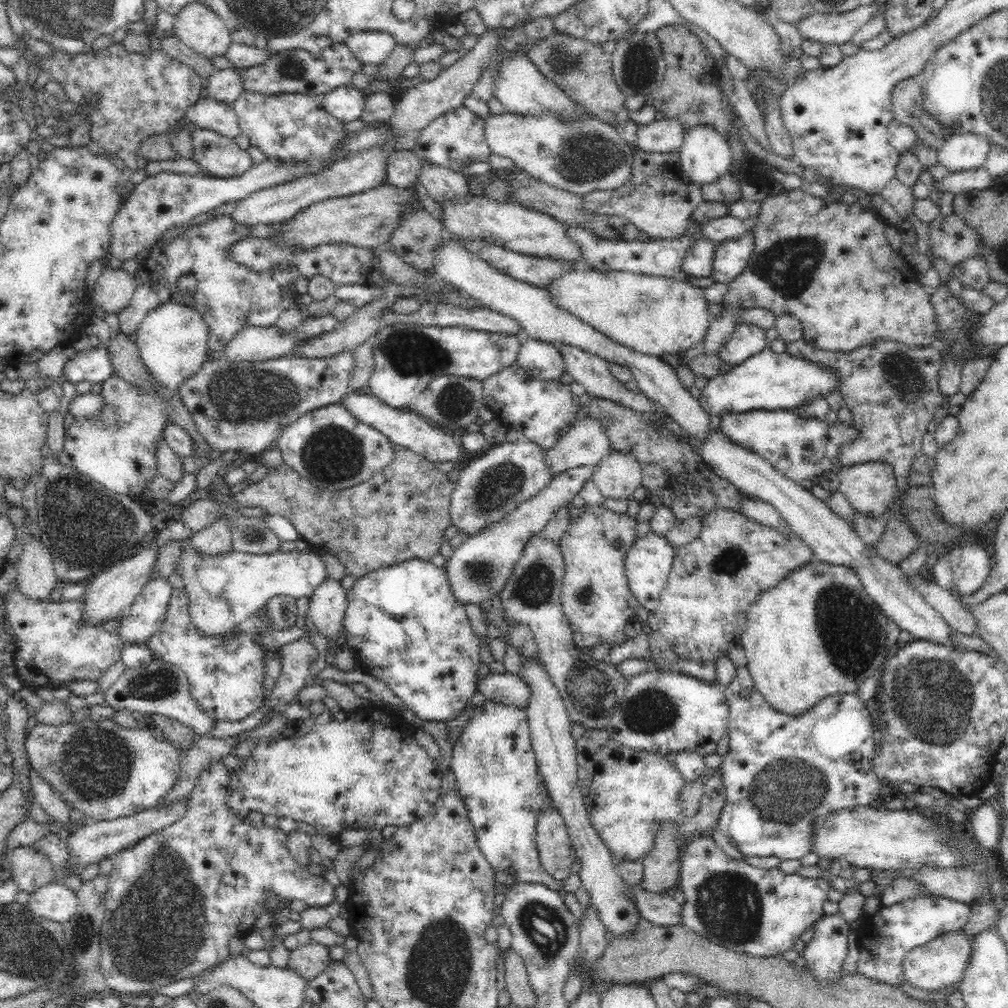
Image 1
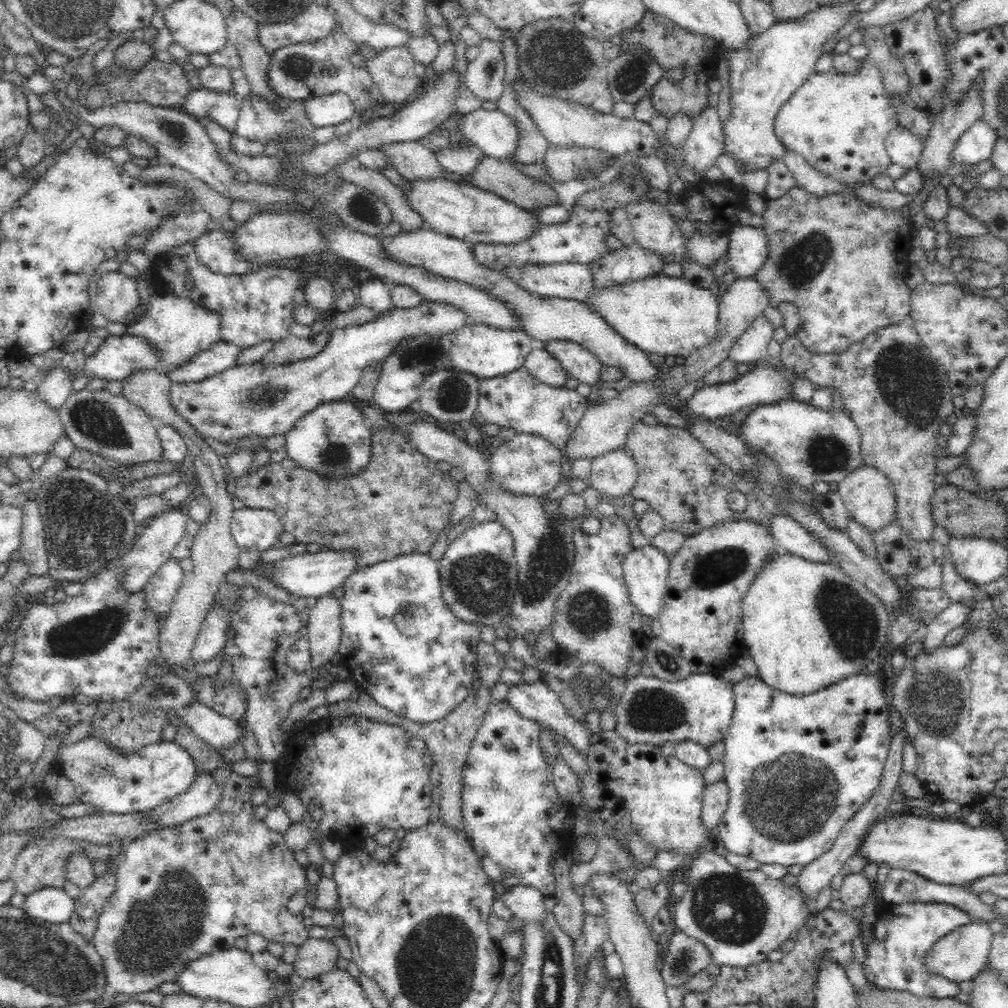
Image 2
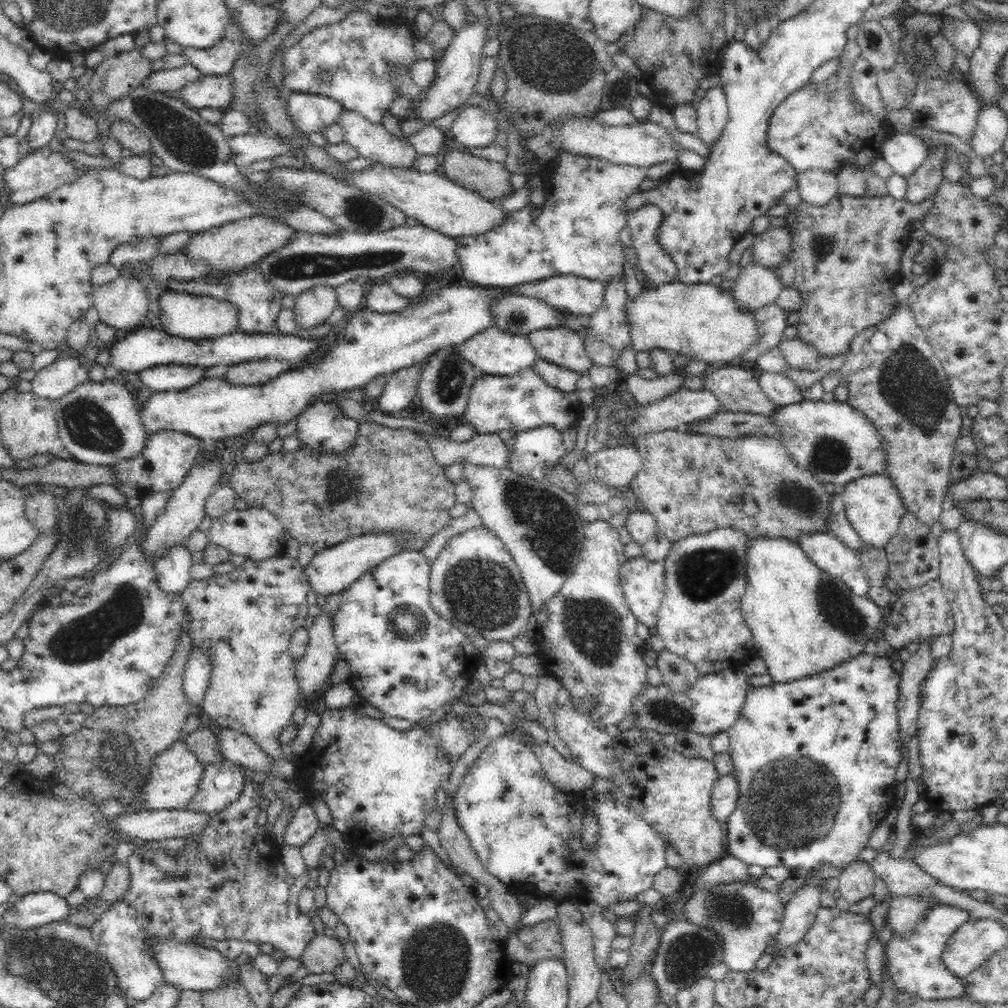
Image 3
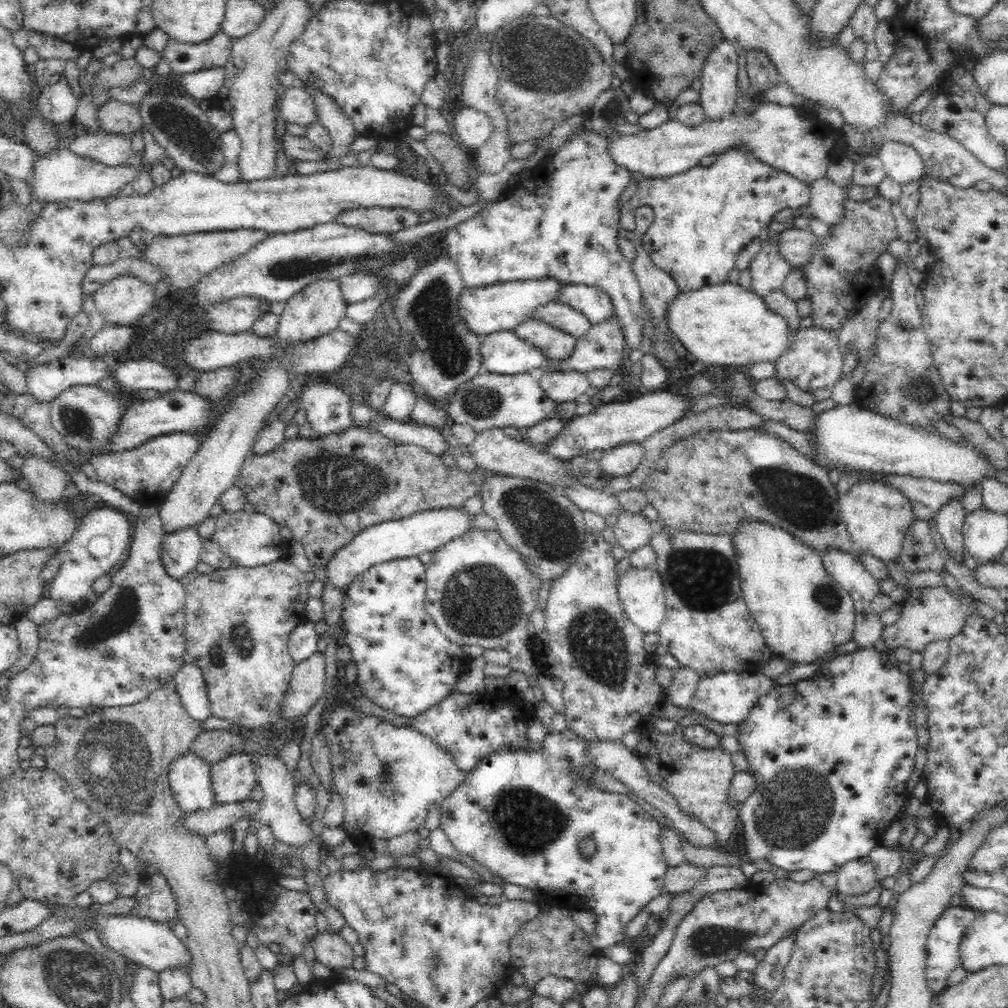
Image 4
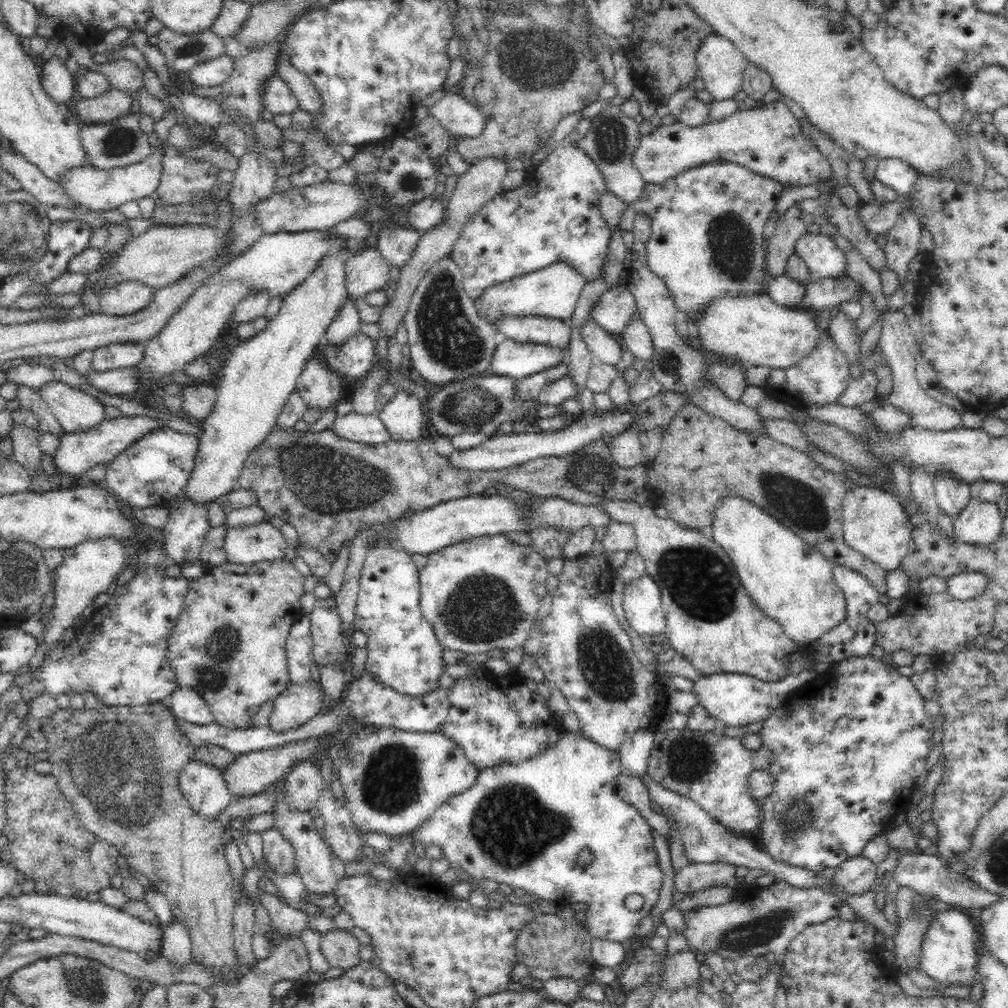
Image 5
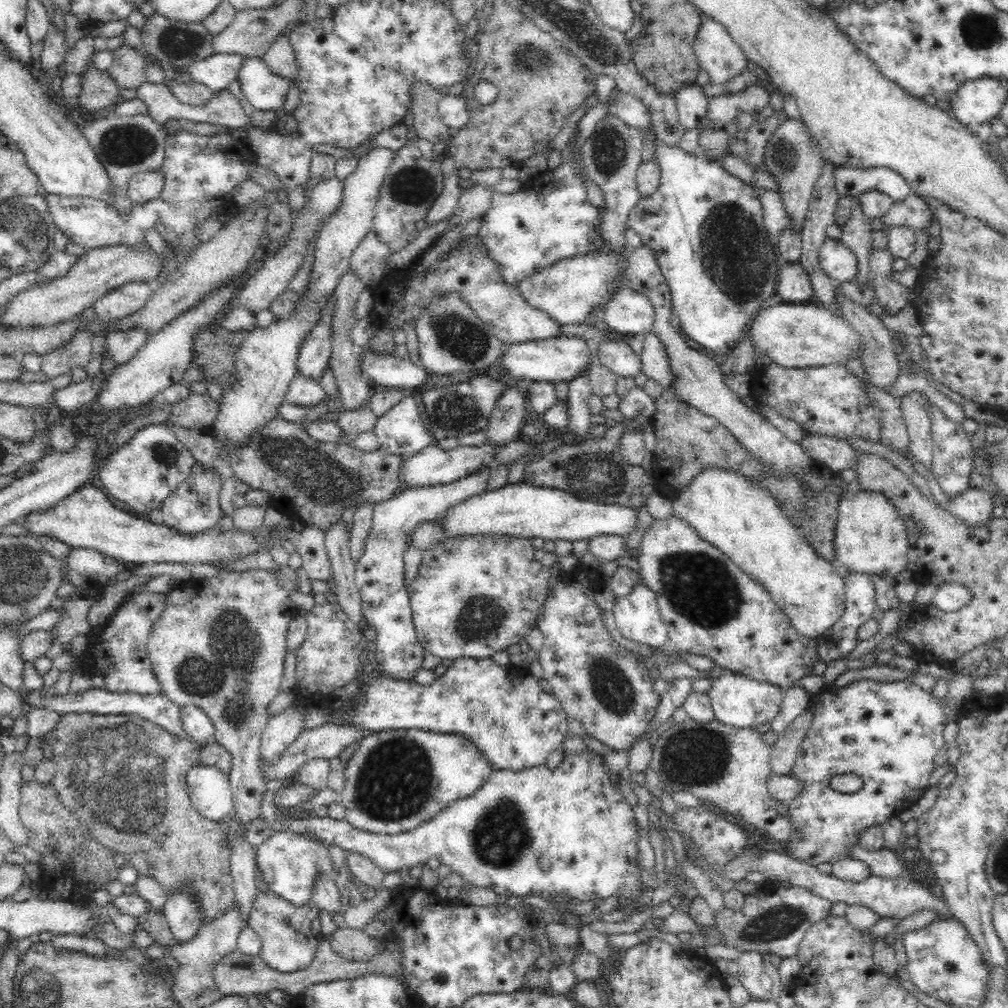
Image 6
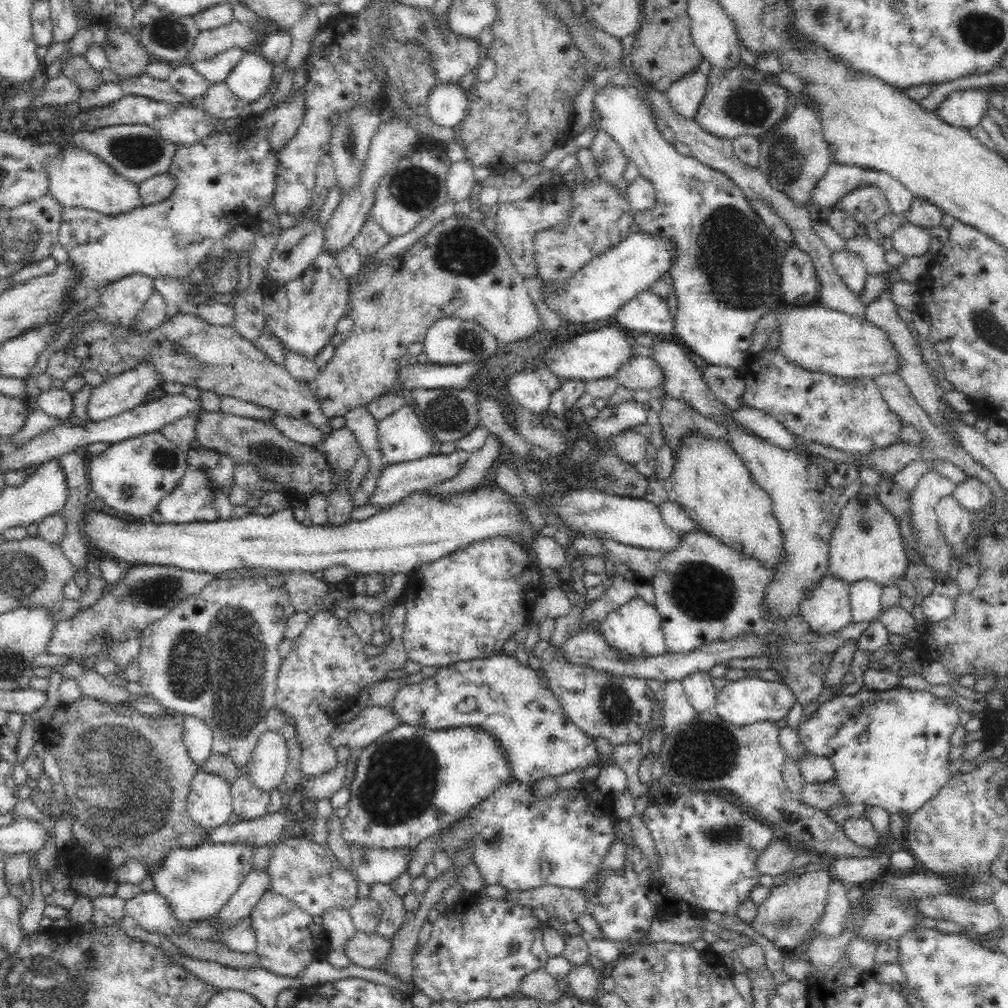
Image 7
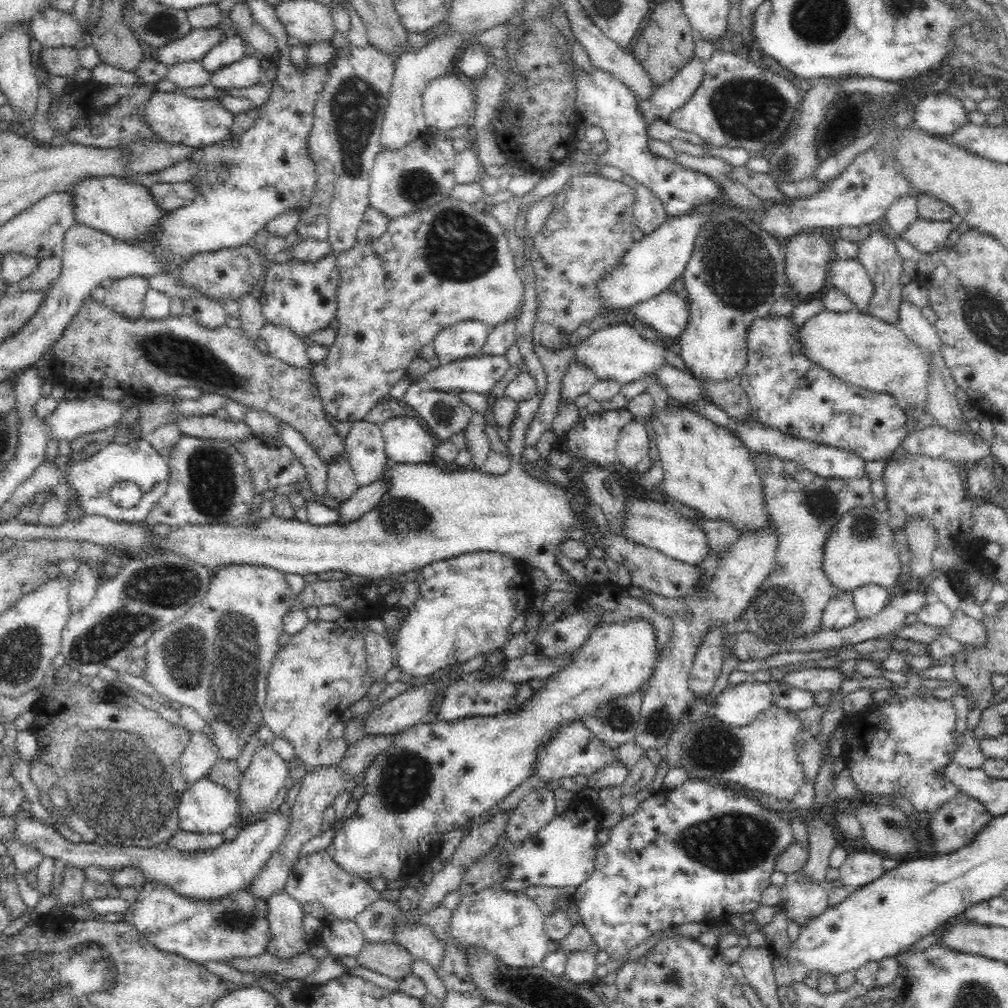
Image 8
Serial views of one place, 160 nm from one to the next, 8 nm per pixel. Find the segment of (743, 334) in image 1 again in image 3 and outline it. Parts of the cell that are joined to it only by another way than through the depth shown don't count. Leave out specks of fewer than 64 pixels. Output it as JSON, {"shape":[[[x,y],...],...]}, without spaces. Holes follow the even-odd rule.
{"shape":[[[770,302],[770,304],[764,304],[762,308],[758,308],[755,312],[756,321],[758,321],[758,327],[762,329],[762,335],[764,338],[759,340],[757,345],[754,345],[750,351],[748,351],[742,360],[756,360],[760,354],[764,354],[766,350],[778,347],[778,343],[785,339],[785,330],[790,326],[786,321],[788,311],[784,310],[778,303]]]}

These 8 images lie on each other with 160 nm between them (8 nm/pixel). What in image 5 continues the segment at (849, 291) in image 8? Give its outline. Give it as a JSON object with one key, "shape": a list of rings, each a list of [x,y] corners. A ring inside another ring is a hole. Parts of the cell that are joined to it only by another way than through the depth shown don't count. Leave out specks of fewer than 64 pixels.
{"shape":[[[804,234],[795,245],[796,253],[818,279],[841,277],[848,270],[846,256],[836,247],[834,239],[822,234]]]}

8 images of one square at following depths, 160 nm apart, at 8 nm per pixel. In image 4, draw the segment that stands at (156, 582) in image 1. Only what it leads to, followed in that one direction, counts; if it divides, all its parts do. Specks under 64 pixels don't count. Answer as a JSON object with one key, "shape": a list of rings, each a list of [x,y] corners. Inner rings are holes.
{"shape":[[[196,526],[182,528],[176,532],[165,532],[162,538],[161,559],[166,572],[176,580],[184,574],[195,570],[201,561],[203,538],[198,534]]]}

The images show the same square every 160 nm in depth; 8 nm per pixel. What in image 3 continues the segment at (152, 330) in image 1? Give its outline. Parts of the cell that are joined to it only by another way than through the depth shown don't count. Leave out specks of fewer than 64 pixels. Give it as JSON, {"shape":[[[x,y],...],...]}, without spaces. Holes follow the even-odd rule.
{"shape":[[[167,291],[158,298],[161,305],[163,332],[190,341],[214,339],[228,335],[238,329],[239,310],[227,300],[218,300],[213,296],[190,294],[188,292]]]}

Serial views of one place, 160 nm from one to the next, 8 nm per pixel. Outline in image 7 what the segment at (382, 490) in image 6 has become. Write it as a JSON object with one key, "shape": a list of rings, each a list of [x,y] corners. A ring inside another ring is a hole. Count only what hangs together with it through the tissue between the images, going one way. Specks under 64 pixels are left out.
{"shape":[[[200,411],[194,426],[196,442],[201,446],[227,454],[236,465],[252,463],[268,480],[278,482],[286,488],[286,496],[292,501],[296,495],[307,498],[310,492],[328,495],[334,490],[331,469],[324,454],[316,447],[286,438],[268,421],[235,416],[222,411]]]}

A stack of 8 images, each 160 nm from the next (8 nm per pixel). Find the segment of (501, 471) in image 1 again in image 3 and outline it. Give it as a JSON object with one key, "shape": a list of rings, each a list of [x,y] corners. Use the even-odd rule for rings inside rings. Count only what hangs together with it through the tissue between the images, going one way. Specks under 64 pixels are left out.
{"shape":[[[551,424],[542,425],[538,428],[531,428],[516,433],[516,443],[511,449],[510,470],[516,474],[529,476],[534,480],[544,481],[546,472],[559,464],[567,454],[564,447],[563,431]]]}

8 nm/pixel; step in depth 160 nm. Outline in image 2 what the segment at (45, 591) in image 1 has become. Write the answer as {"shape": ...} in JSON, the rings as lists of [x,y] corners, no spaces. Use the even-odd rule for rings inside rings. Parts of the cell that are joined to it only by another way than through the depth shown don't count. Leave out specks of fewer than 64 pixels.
{"shape":[[[28,499],[23,506],[21,526],[21,547],[19,554],[28,564],[31,574],[48,575],[48,555],[45,547],[45,524],[39,504]]]}

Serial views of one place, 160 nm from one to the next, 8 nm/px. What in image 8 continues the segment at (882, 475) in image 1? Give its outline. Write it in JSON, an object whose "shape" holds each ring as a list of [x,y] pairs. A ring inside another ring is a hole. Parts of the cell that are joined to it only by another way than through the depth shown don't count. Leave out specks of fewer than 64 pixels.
{"shape":[[[873,504],[856,507],[842,515],[830,528],[822,548],[820,567],[836,591],[854,592],[857,588],[872,583],[884,588],[896,585],[901,564],[894,542],[894,531],[884,521],[883,513]]]}

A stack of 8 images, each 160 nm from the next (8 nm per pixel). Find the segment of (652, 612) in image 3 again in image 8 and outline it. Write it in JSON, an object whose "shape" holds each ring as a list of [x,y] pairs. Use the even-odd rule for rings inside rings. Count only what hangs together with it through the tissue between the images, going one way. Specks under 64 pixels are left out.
{"shape":[[[638,617],[637,619],[626,619],[621,623],[600,625],[592,629],[590,636],[586,638],[584,644],[571,654],[571,662],[566,665],[564,669],[561,669],[552,677],[548,677],[539,682],[538,687],[534,689],[533,696],[530,696],[530,699],[522,707],[516,708],[514,711],[494,714],[493,716],[466,717],[455,722],[427,720],[405,729],[402,734],[398,736],[398,740],[394,742],[394,746],[390,746],[386,752],[378,755],[365,768],[365,772],[361,776],[361,778],[363,778],[363,784],[365,784],[365,794],[360,798],[358,810],[355,815],[352,815],[343,822],[342,829],[335,834],[328,848],[326,848],[328,853],[330,853],[330,857],[332,857],[332,861],[334,861],[334,864],[338,865],[338,867],[342,868],[342,871],[346,871],[350,873],[350,875],[356,875],[368,881],[368,884],[376,877],[386,879],[386,884],[389,884],[394,880],[407,880],[419,874],[424,874],[424,869],[428,869],[428,863],[433,860],[439,852],[441,838],[444,833],[470,824],[472,819],[478,819],[482,817],[483,814],[490,813],[491,809],[494,809],[497,805],[500,805],[511,792],[514,792],[522,782],[533,775],[537,754],[540,750],[544,750],[546,744],[550,744],[550,742],[554,740],[554,736],[556,736],[564,726],[568,726],[570,722],[574,721],[583,722],[586,717],[598,716],[598,712],[600,712],[602,706],[606,706],[606,704],[612,702],[612,700],[618,700],[620,696],[630,696],[630,694],[639,691],[641,684],[648,681],[655,670],[657,662],[656,654],[654,627],[650,627],[648,620]]]}

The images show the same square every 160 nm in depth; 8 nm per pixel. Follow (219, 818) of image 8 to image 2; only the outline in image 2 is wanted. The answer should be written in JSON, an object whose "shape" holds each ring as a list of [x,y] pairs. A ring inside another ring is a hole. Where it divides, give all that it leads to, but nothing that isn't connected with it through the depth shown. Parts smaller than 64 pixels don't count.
{"shape":[[[84,738],[68,748],[59,750],[55,770],[69,778],[76,789],[77,801],[93,804],[100,808],[100,813],[131,814],[134,812],[150,811],[170,800],[184,794],[188,787],[196,780],[197,766],[192,755],[174,742],[160,741],[156,744],[148,744],[146,748],[135,753],[118,753],[102,740],[96,738]]]}

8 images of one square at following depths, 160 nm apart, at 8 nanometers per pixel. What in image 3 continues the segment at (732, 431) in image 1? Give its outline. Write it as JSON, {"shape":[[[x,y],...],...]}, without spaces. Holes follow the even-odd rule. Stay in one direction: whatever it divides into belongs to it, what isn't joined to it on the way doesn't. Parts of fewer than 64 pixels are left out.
{"shape":[[[804,400],[780,407],[771,419],[779,426],[782,442],[794,463],[814,473],[822,484],[845,485],[863,476],[888,473],[883,436],[863,412],[847,402]]]}

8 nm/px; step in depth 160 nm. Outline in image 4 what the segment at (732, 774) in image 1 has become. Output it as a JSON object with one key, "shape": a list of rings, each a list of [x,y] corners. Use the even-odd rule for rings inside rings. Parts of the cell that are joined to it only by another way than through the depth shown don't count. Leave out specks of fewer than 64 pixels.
{"shape":[[[874,646],[857,648],[847,654],[839,655],[834,660],[822,664],[811,678],[798,680],[787,686],[779,685],[778,688],[770,690],[768,696],[758,700],[754,710],[740,724],[740,732],[736,737],[740,741],[739,750],[746,755],[749,764],[748,771],[754,775],[757,784],[756,792],[750,794],[740,808],[739,820],[744,826],[746,856],[752,860],[766,860],[786,872],[806,869],[817,875],[822,872],[837,871],[848,861],[868,857],[869,852],[880,844],[886,827],[898,819],[905,800],[910,797],[906,790],[906,783],[915,769],[914,757],[920,748],[916,737],[914,700],[915,692],[909,674],[902,674],[890,662],[889,651],[882,653],[875,650]]]}

